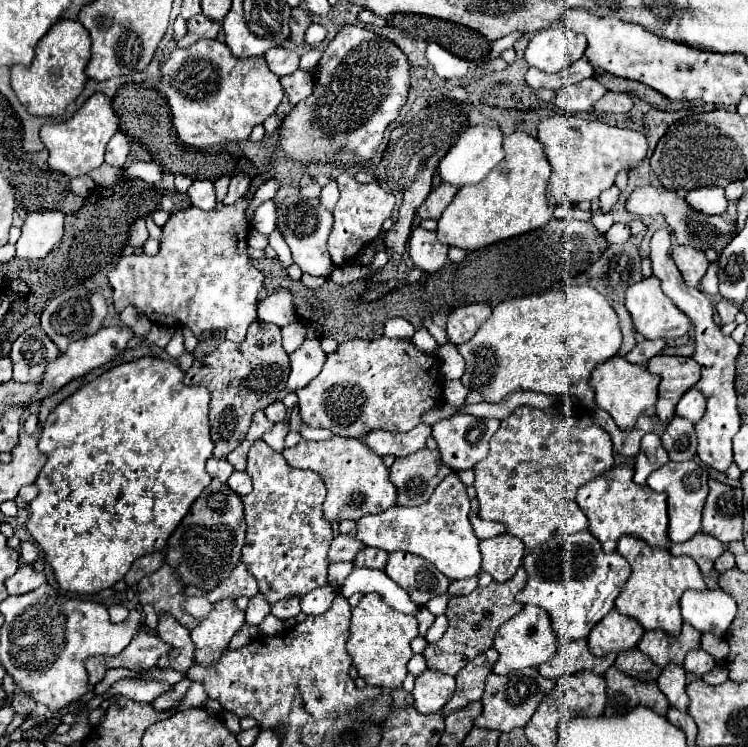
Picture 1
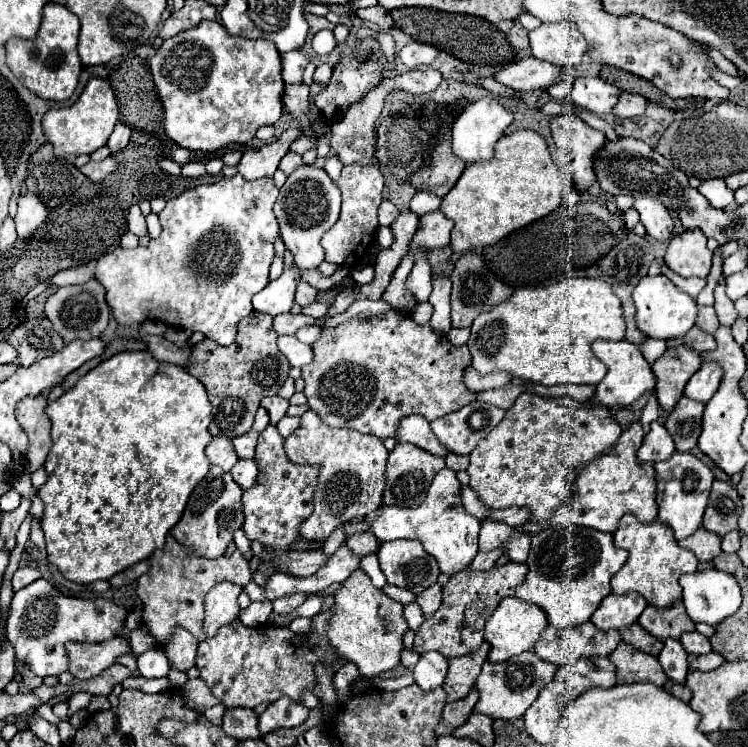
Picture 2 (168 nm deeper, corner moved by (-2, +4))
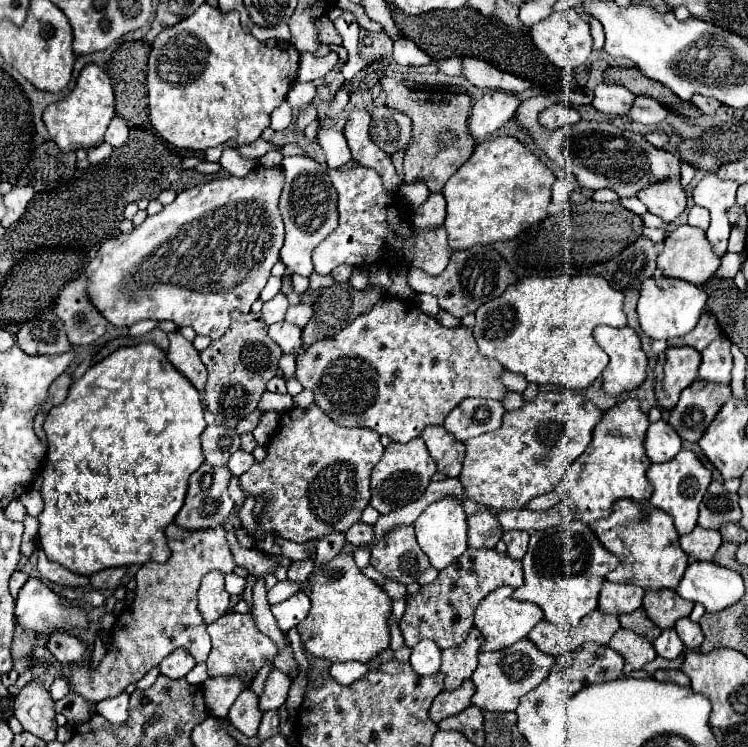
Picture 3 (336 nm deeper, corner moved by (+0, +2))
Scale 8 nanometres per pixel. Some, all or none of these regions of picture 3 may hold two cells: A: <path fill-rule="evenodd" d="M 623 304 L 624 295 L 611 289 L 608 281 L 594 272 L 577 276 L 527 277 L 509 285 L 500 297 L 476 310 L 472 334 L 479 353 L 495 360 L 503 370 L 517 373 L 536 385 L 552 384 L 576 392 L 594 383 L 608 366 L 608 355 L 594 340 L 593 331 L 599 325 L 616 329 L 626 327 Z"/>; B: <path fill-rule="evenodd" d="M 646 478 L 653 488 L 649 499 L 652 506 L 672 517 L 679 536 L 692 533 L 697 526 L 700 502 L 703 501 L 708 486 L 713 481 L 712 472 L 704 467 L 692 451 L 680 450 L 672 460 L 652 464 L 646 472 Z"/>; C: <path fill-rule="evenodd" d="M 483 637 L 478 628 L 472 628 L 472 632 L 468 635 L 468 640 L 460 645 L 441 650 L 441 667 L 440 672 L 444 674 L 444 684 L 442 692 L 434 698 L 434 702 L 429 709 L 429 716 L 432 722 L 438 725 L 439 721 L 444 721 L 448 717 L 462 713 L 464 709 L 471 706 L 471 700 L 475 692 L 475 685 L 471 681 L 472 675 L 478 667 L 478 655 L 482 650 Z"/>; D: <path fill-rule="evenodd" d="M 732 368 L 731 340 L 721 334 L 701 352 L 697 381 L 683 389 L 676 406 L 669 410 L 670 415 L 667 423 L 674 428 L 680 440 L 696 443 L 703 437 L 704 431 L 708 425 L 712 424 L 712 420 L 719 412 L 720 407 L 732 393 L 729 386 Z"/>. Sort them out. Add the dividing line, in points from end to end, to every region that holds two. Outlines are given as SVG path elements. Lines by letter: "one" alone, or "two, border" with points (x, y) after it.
A: one
B: one
C: two, border (470, 679), (467, 678), (453, 690), (443, 690)
D: two, border (697, 380), (714, 381), (719, 384), (728, 385)

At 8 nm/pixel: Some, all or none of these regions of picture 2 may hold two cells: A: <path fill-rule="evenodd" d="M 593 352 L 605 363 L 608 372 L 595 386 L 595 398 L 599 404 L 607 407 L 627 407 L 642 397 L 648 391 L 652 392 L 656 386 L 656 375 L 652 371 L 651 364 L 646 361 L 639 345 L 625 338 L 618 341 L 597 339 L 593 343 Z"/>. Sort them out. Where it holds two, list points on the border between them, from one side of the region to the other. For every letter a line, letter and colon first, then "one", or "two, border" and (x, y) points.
A: one

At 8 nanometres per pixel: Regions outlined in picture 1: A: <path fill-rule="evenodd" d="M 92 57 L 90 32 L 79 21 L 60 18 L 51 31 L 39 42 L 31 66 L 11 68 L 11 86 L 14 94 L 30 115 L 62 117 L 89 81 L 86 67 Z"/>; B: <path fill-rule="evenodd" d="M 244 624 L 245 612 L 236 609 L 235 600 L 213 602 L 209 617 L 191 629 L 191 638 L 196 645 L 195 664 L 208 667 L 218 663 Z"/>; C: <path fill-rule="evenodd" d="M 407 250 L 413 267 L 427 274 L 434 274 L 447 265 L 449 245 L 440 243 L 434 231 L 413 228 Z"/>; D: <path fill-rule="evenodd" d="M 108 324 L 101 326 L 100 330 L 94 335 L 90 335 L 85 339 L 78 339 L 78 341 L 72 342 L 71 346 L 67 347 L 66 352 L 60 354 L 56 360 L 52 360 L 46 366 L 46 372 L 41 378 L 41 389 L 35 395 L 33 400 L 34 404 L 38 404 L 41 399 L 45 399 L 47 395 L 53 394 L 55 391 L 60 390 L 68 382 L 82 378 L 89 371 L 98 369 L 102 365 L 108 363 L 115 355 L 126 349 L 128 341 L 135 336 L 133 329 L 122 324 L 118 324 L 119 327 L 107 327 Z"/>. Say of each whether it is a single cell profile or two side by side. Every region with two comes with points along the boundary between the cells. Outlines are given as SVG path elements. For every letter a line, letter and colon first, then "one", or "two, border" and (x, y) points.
A: one
B: one
C: one
D: one

